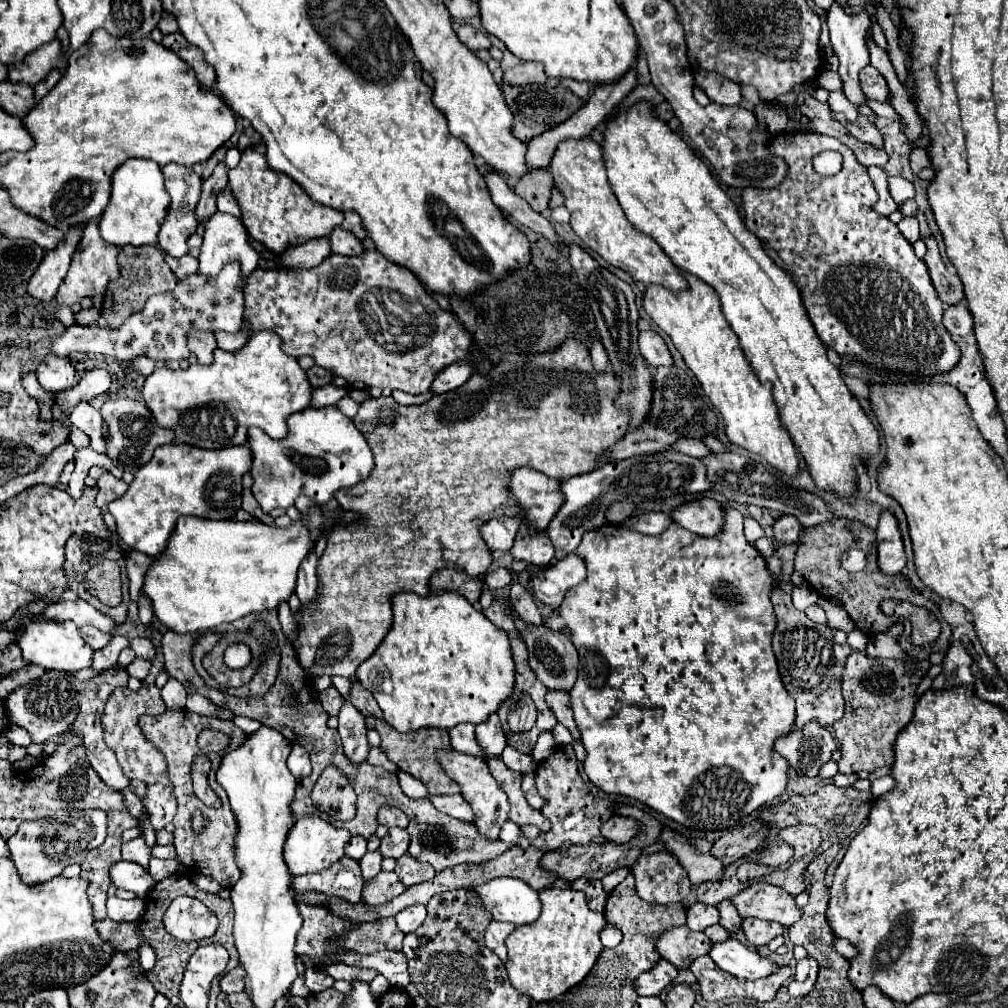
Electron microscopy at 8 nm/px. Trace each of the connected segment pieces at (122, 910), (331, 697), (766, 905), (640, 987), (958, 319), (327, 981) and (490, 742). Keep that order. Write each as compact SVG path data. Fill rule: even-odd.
M110 896L106 906L108 906L108 916L120 922L136 922L144 914L144 902L140 898L122 900L118 896Z
M330 686L324 692L320 692L318 700L320 700L320 704L322 704L322 708L326 710L328 716L336 716L340 712L340 708L342 708L342 702L344 702L342 696L338 694L338 690L334 686Z
M754 882L752 886L740 890L738 896L732 896L728 900L734 902L742 918L754 916L792 926L802 916L802 910L796 908L794 898L790 898L788 892L766 882Z
M658 960L650 970L642 972L634 980L634 990L638 996L656 996L676 978L676 974L678 972L670 962Z
M954 304L946 306L944 310L944 328L958 338L966 338L972 332L972 314L968 312L966 304Z
M308 968L304 972L304 984L312 990L312 992L322 992L326 988L330 988L334 982L334 978L330 978L328 974L324 974L322 970L318 968Z
M490 714L486 722L480 722L476 726L476 738L480 746L484 748L486 756L500 756L506 746L506 736L502 732L502 726L498 722L498 714Z

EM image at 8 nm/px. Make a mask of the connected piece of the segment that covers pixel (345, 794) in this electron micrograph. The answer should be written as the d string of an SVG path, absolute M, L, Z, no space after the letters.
M328 766L322 772L322 776L312 788L312 800L316 802L320 812L328 812L334 820L352 820L356 814L354 788L336 766Z

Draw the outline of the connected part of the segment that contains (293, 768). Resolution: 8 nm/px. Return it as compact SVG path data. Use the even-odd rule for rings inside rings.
M294 746L294 748L292 748L292 752L290 752L290 756L288 756L288 768L290 768L290 772L292 772L298 780L302 780L302 778L306 778L306 776L310 774L310 770L312 770L312 766L310 766L310 756L306 754L306 750L304 750L302 746Z

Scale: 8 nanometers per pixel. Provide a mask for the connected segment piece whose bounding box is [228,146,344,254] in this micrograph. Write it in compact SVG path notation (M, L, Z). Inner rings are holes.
M250 146L242 152L240 164L228 172L230 190L240 204L242 222L248 234L262 242L268 250L280 254L288 244L302 244L312 238L328 236L342 224L342 212L310 200L310 196L290 176L276 172L268 166L262 148Z

